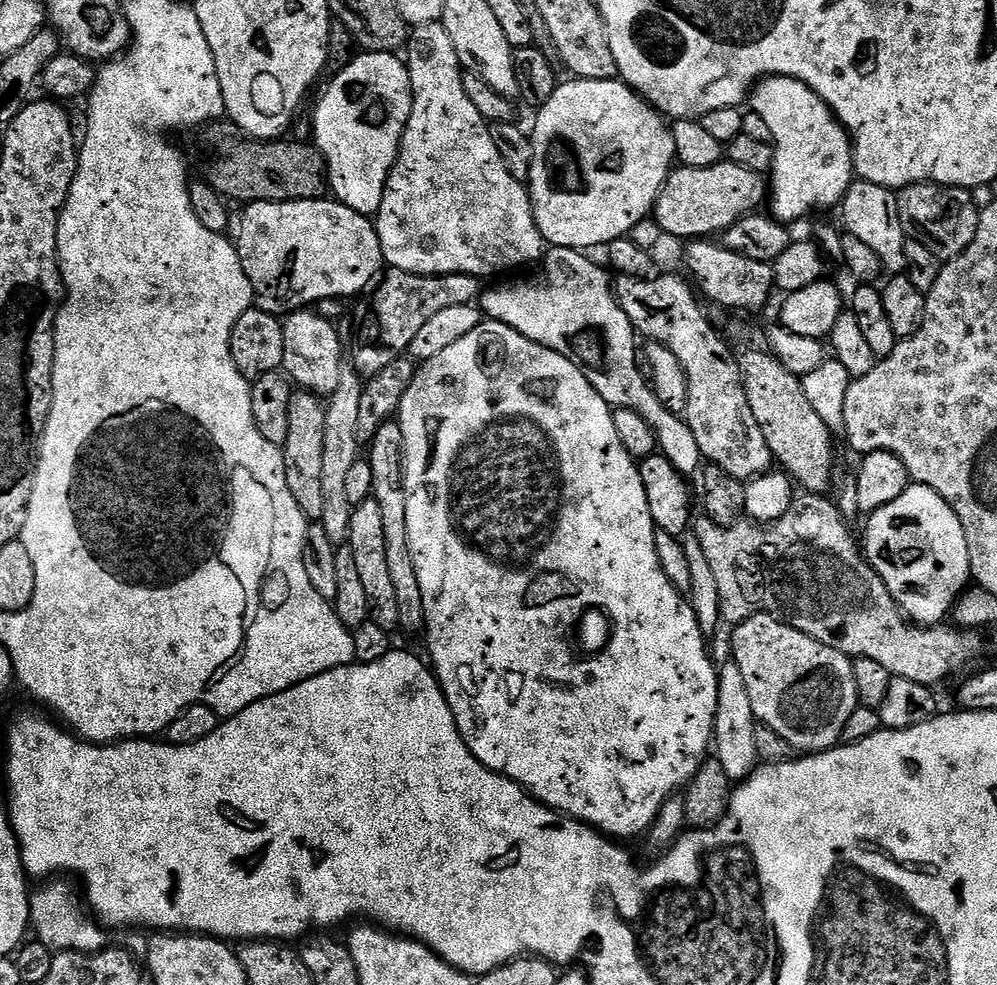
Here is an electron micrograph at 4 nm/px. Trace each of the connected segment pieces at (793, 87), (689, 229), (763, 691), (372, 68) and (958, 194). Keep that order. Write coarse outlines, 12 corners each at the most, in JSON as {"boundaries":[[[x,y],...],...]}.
{"boundaries":[[[766,76],[751,111],[776,149],[771,215],[837,207],[852,142],[800,80]],[[724,158],[673,167],[665,237],[712,238],[765,203],[765,177]],[[771,614],[735,625],[757,721],[827,752],[858,707],[852,660]],[[361,51],[312,116],[331,195],[372,218],[412,113],[408,65]],[[969,189],[896,192],[905,237],[942,262],[965,252],[981,209]]]}

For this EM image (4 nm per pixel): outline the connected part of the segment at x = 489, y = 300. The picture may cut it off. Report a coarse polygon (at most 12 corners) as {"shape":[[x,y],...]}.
{"shape":[[575,248],[479,297],[487,319],[574,362],[634,410],[684,477],[687,419],[658,402],[610,280]]}

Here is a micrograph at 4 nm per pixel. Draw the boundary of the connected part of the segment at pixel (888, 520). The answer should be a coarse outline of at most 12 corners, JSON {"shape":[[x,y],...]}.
{"shape":[[909,483],[862,551],[896,605],[939,624],[969,587],[966,530]]}

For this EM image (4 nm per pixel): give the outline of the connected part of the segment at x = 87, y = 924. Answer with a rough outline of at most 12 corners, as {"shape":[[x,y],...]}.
{"shape":[[52,883],[30,896],[31,931],[57,952],[90,954],[114,945],[147,959],[149,937],[111,934]]}

